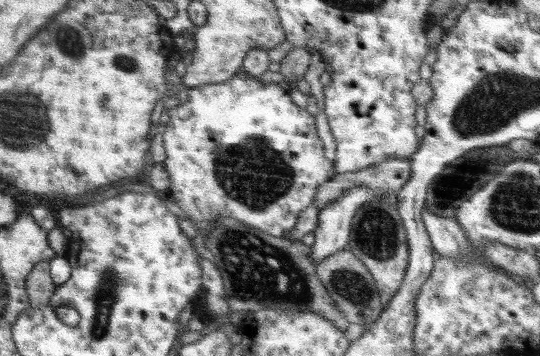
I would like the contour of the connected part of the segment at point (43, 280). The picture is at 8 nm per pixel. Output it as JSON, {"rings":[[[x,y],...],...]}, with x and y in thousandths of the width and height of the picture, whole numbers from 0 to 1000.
{"rings":[[[78,730],[63,744],[46,789],[46,812],[54,831],[56,862],[83,862],[98,829],[104,801],[91,764],[93,736]]]}

